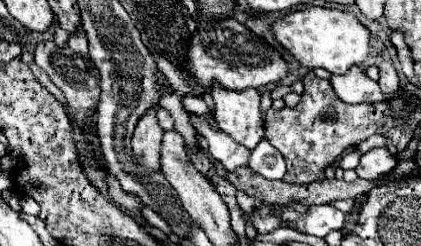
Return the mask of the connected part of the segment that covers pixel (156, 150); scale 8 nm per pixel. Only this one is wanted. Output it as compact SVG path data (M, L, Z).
M152 108L142 116L132 136L134 156L148 172L160 170L160 142L162 142L162 128L158 126L156 120L156 108Z

